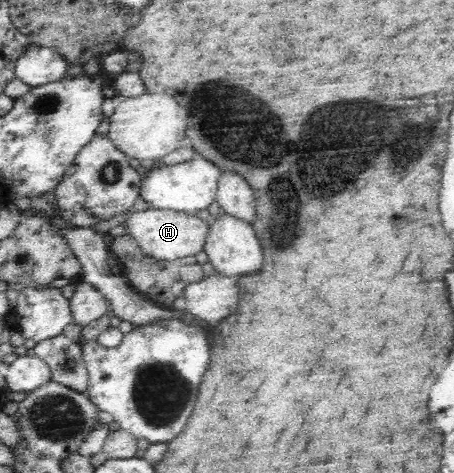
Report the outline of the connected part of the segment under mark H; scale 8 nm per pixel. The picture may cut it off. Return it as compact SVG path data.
M162 208L133 211L123 224L125 224L129 236L135 239L141 250L147 256L157 260L175 260L196 255L204 250L205 234L208 230L208 220L201 219L195 213L163 210Z

